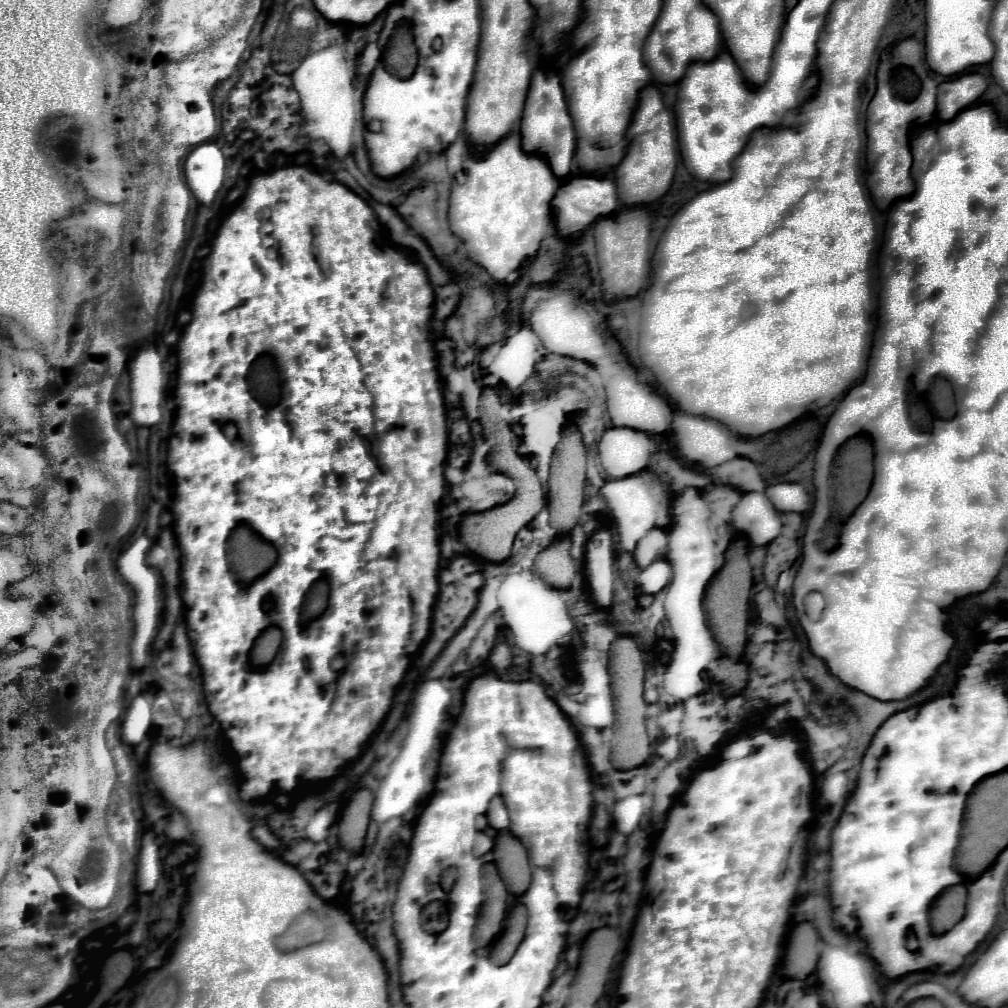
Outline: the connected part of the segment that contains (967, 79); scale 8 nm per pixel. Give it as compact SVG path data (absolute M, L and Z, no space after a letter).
M964 74L938 86L936 118L940 122L952 120L958 112L980 102L986 92L986 80L980 74Z

